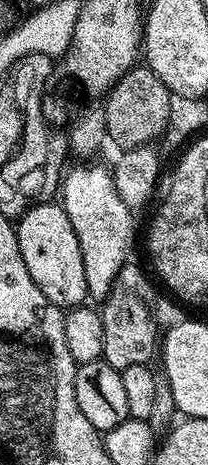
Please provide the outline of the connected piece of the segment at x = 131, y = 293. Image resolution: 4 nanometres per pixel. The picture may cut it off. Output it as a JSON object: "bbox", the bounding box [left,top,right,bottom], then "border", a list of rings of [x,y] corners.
{"bbox":[101,261,161,372],"border":[[[128,261],[121,269],[121,273],[117,273],[113,287],[101,303],[105,325],[105,333],[101,336],[102,359],[113,365],[113,369],[123,372],[129,369],[129,365],[150,364],[154,355],[156,358],[161,327],[155,324],[155,315],[151,312],[151,302],[154,299],[155,291],[151,288],[146,273],[135,264],[135,261]]]}

